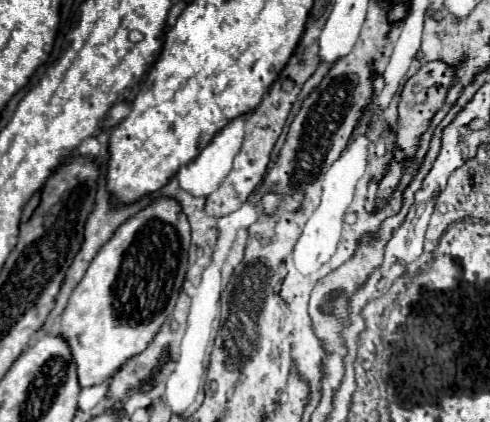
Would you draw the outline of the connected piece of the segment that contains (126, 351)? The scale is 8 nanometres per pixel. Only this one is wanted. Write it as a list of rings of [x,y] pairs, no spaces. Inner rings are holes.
[[[158,197],[140,213],[124,221],[114,231],[114,237],[98,251],[98,257],[94,257],[94,261],[90,263],[84,279],[78,283],[64,309],[60,329],[60,335],[72,349],[72,357],[78,367],[78,381],[82,387],[102,383],[108,375],[116,373],[120,365],[124,365],[130,357],[142,353],[148,347],[148,343],[176,305],[180,285],[186,275],[188,249],[190,225],[180,203],[174,201],[174,197]]]

